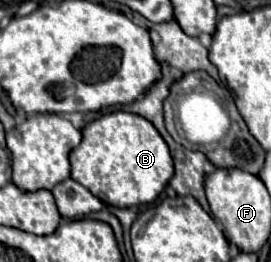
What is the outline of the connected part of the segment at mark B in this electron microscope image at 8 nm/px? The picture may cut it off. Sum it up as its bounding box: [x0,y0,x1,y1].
[71,111,173,207]

